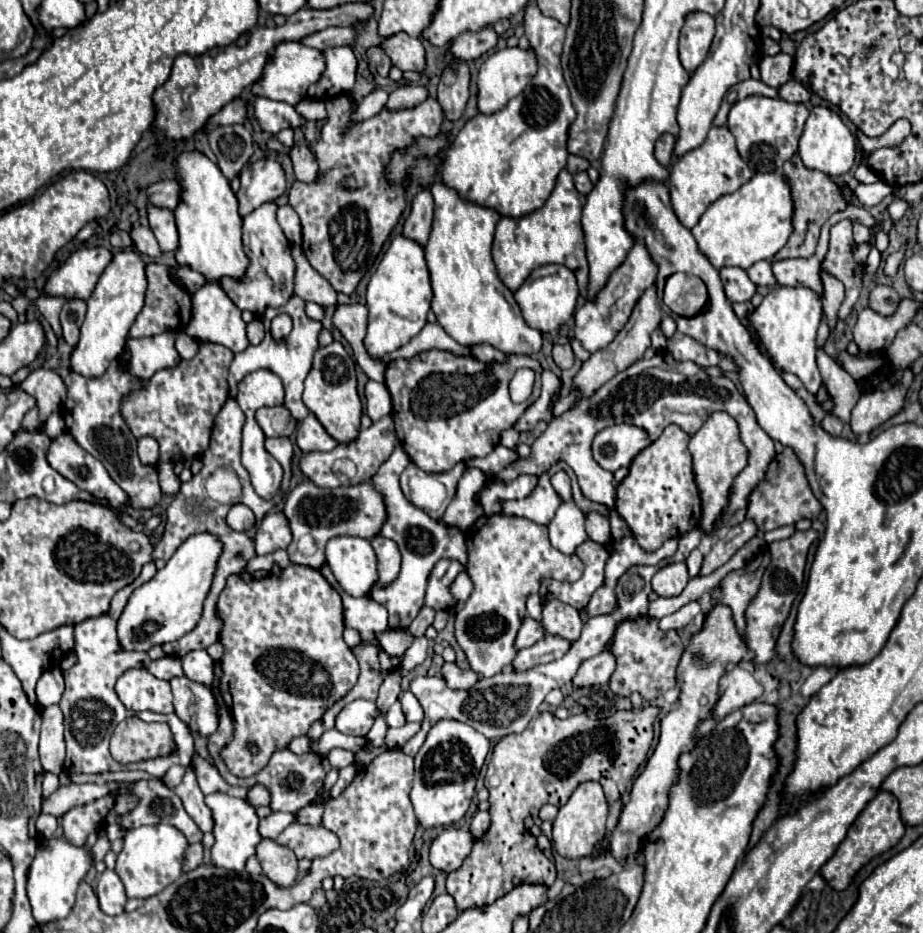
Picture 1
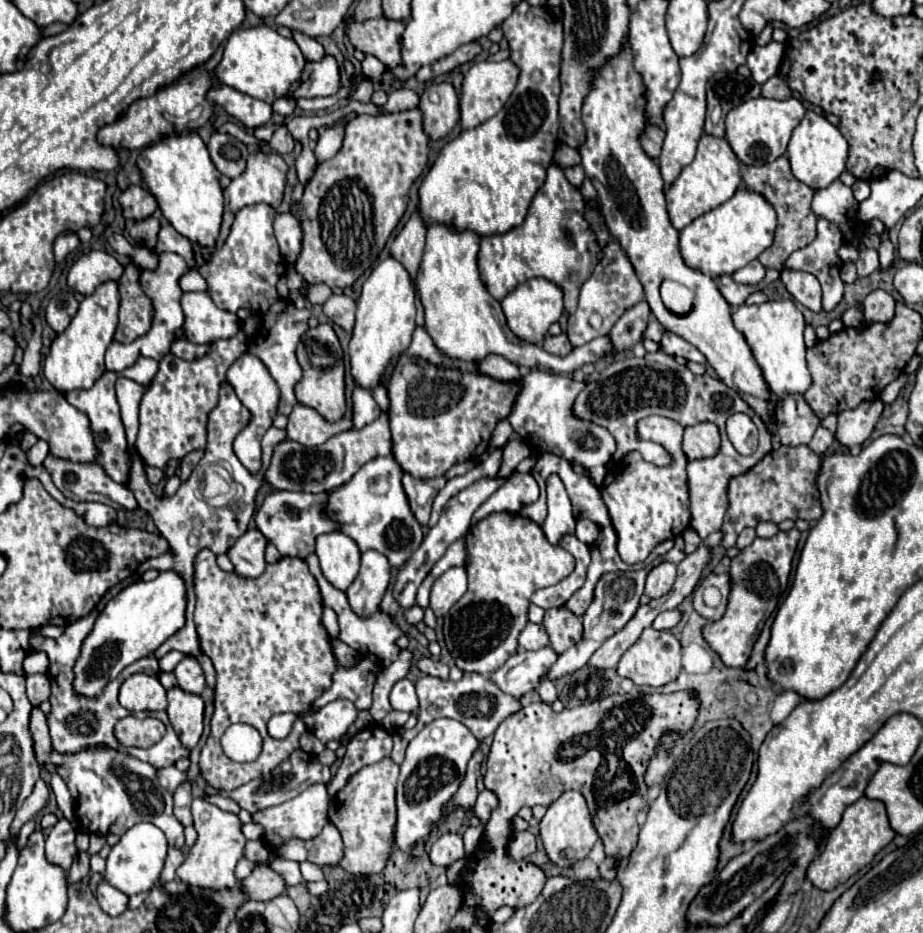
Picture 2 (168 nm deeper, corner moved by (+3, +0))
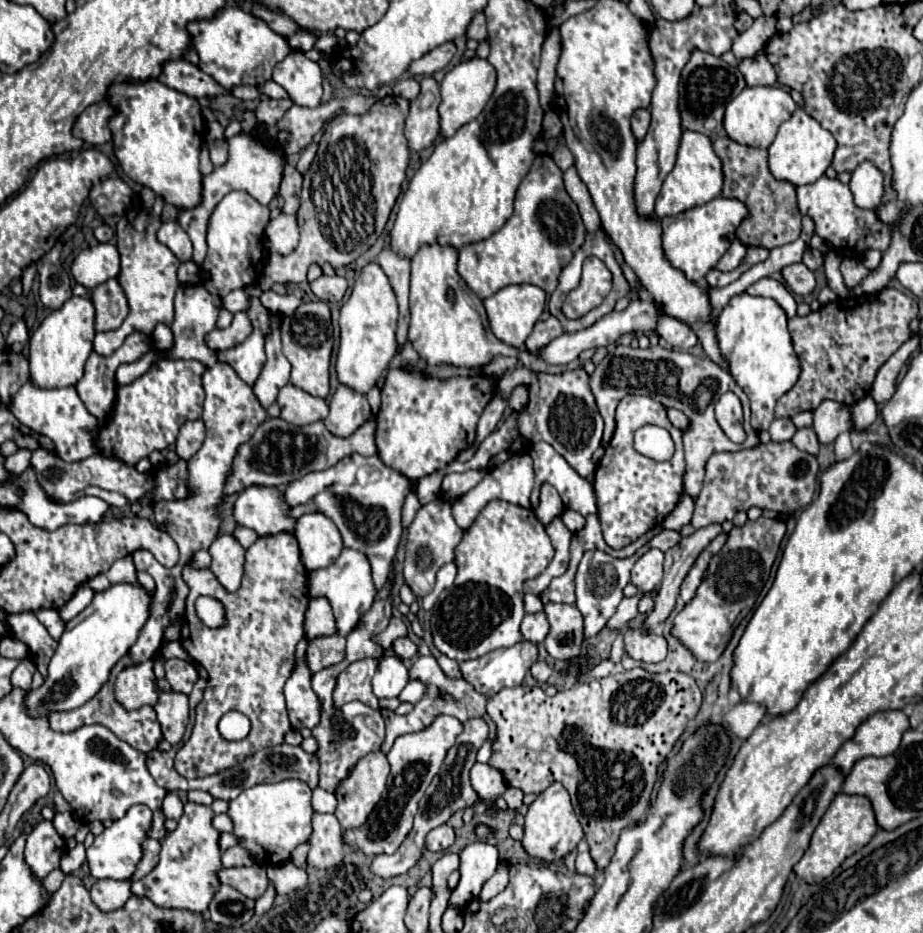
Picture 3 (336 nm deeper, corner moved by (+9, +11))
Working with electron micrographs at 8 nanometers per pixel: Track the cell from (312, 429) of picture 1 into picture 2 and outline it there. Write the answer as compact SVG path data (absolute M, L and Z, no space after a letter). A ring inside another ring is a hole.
M298 404L288 418L286 432L288 432L290 440L300 442L302 446L310 448L310 446L320 446L320 444L328 442L332 436L352 430L352 428L354 428L354 424L352 424L350 416L332 424L332 422L326 422L316 410Z

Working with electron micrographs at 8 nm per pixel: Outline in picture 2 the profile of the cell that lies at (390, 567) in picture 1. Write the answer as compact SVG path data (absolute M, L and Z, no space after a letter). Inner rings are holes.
M368 550L362 554L362 566L356 582L348 588L346 596L352 610L360 616L368 616L378 610L380 600L390 584L390 564L382 552Z

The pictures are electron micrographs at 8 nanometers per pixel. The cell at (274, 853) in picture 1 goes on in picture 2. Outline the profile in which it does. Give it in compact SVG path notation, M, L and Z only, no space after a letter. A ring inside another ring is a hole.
M256 864L254 872L242 880L242 888L252 900L272 900L284 894L286 884L284 878L278 872L274 872L268 864Z

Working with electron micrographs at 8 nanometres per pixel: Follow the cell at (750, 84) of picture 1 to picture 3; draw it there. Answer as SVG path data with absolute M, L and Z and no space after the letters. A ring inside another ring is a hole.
M696 49L692 53L690 61L686 63L686 67L682 69L680 85L678 85L678 111L680 111L680 119L682 119L682 129L704 133L710 139L724 137L726 135L726 131L722 127L724 109L744 87L746 87L746 81L742 77L742 73L738 73L736 67L728 65L720 57L714 57L710 53ZM712 119L714 119L714 125L708 123Z

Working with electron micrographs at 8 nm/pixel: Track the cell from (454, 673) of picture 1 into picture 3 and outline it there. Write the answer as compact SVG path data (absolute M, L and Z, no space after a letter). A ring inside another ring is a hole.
M408 637L396 639L396 641L392 643L392 649L394 649L394 653L396 653L398 657L402 657L402 659L410 659L410 657L414 657L416 651L418 651L418 647L416 647Z

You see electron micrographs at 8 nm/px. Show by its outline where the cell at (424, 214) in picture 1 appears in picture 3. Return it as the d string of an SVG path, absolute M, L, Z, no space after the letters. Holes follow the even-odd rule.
M384 247L384 251L378 257L378 265L382 267L382 271L386 273L394 295L398 299L398 329L396 329L396 341L398 341L398 351L402 349L402 345L406 343L406 335L408 335L408 323L410 323L410 311L408 311L408 287L410 287L410 261L398 257L396 253L390 253L388 247Z

